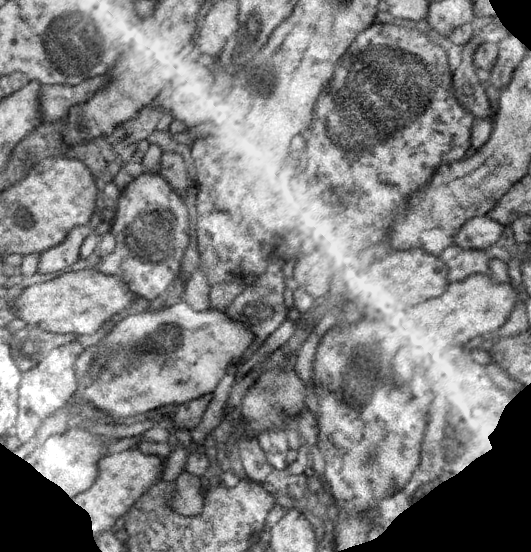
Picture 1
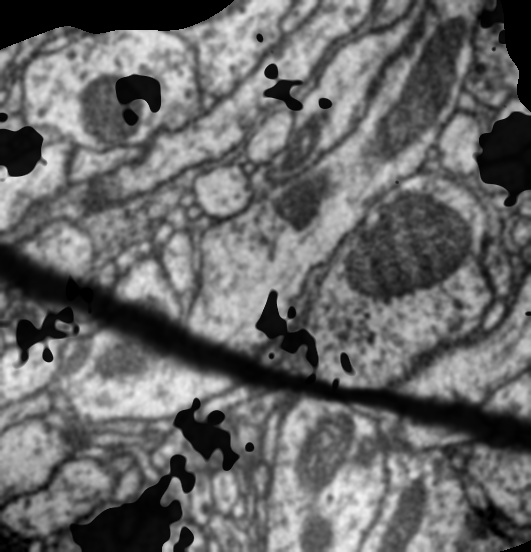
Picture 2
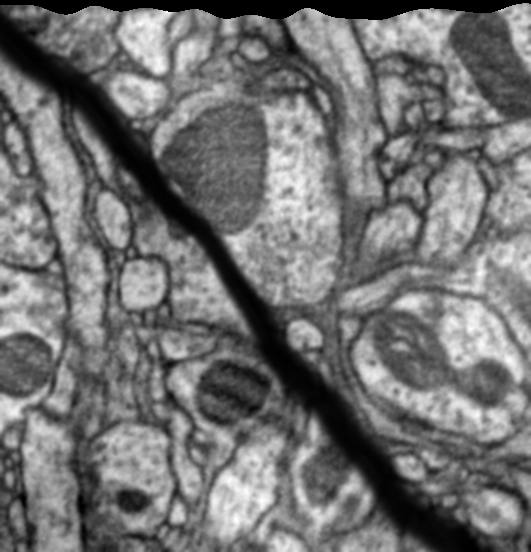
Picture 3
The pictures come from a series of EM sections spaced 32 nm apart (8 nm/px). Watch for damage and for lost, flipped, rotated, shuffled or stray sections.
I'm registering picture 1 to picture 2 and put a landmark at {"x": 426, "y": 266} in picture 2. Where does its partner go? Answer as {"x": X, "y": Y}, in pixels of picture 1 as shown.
{"x": 403, "y": 108}

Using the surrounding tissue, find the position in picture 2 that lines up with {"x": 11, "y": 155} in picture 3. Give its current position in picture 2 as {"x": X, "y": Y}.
{"x": 295, "y": 8}

